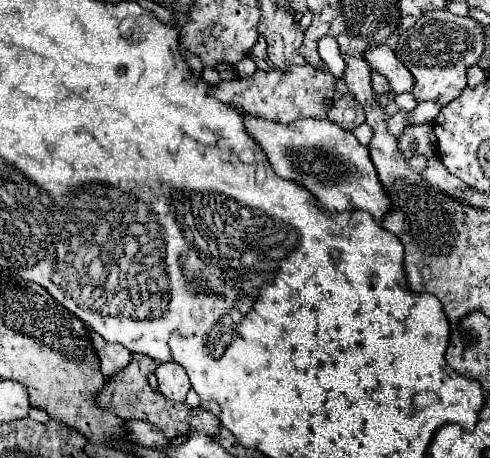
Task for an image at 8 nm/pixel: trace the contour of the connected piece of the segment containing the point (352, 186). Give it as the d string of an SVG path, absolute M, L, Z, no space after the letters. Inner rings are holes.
M244 113L244 129L250 133L250 137L254 137L262 153L268 157L274 173L306 187L322 209L334 213L360 209L368 211L378 223L390 211L390 197L382 193L382 183L378 181L378 173L370 161L368 147L360 145L350 131L340 129L336 123L328 119L302 119L282 125ZM322 169L338 169L336 183L328 179L322 183Z

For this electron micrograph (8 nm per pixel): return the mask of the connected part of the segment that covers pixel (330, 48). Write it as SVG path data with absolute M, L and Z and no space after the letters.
M324 37L318 41L318 53L322 57L322 61L328 65L330 73L340 79L340 75L344 73L346 65L344 65L344 59L340 55L340 49L338 49L338 43L332 39L332 37Z

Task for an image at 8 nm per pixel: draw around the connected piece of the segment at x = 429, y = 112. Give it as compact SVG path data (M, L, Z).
M418 103L414 111L408 117L408 125L422 125L422 123L432 123L432 119L440 113L440 105L436 103Z

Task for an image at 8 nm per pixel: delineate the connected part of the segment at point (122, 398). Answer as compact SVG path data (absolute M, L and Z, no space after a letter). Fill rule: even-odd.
M132 355L132 363L122 369L120 373L112 375L106 383L106 387L98 393L98 405L102 409L112 411L114 415L122 417L122 419L140 419L140 421L148 421L152 425L156 425L158 429L164 431L164 435L172 441L176 437L188 437L194 429L202 431L204 435L210 437L218 437L220 433L220 421L216 415L212 415L206 409L196 409L196 415L192 415L192 409L186 403L176 403L176 401L168 401L166 397L162 397L158 391L154 391L148 385L148 375L156 369L156 363L148 357L148 355Z

